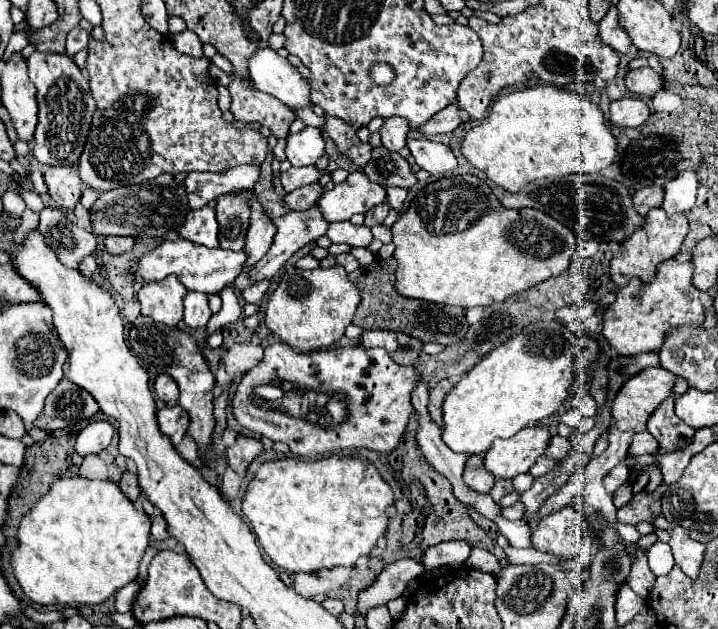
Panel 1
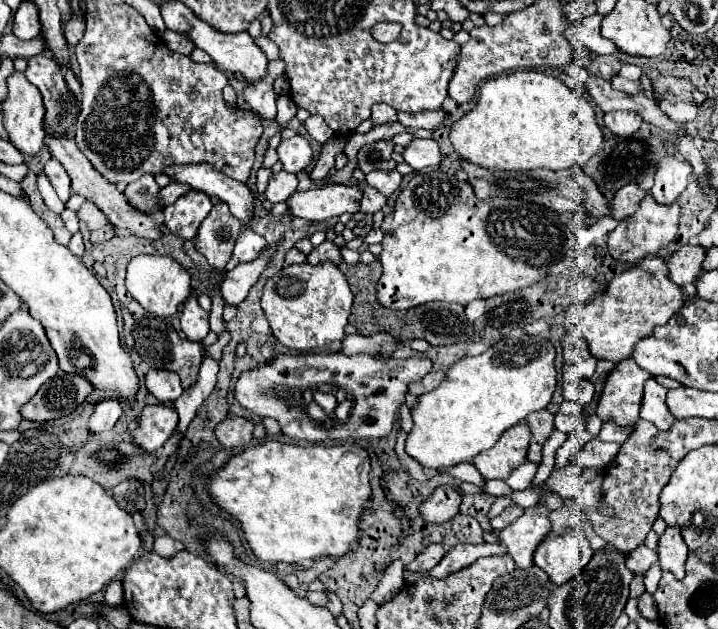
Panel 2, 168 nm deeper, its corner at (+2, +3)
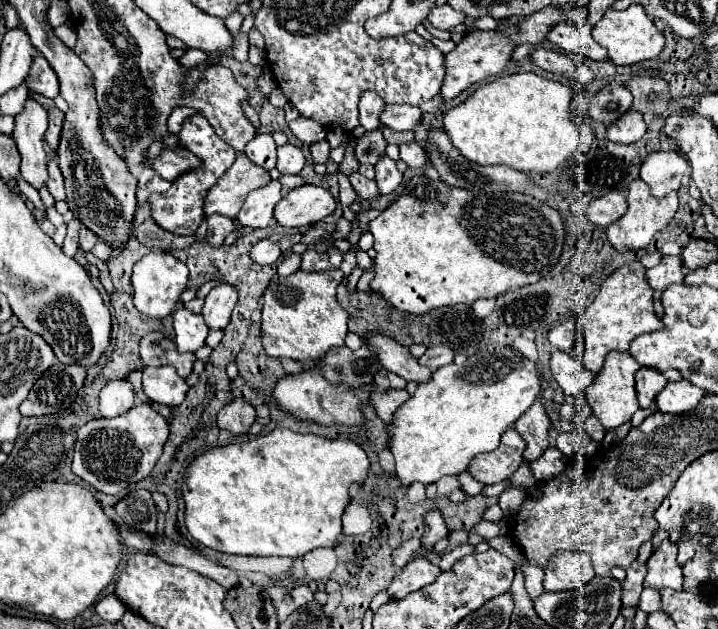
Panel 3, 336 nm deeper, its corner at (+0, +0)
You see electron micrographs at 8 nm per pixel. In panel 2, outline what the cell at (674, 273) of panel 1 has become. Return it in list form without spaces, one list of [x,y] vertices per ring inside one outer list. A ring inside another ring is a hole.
[[[653,256],[653,258],[639,260],[637,264],[633,264],[619,276],[615,276],[609,282],[607,290],[597,298],[593,298],[583,308],[581,322],[577,328],[587,338],[589,350],[595,358],[617,364],[619,360],[623,360],[633,352],[633,344],[637,340],[649,336],[649,332],[653,332],[655,326],[667,324],[673,312],[681,308],[685,296],[681,294],[681,288],[667,278],[667,272],[669,270],[665,268],[663,258]]]

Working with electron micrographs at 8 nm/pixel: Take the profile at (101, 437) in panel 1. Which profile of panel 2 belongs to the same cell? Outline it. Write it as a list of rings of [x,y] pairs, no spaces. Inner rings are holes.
[[[107,398],[103,402],[97,402],[95,412],[89,420],[89,430],[95,434],[111,430],[115,426],[115,422],[119,420],[121,412],[123,412],[123,404],[117,398]]]

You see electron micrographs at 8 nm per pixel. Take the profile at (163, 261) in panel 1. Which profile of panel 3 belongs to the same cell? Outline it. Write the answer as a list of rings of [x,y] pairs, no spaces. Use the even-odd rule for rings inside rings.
[[[261,239],[259,243],[253,243],[249,255],[251,255],[251,259],[255,263],[269,265],[269,263],[275,263],[277,261],[277,257],[281,255],[281,249],[271,239]]]

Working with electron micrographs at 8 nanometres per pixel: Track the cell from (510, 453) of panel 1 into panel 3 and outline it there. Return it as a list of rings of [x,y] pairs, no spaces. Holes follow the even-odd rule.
[[[511,427],[503,433],[501,445],[491,451],[491,453],[483,453],[477,455],[471,463],[469,463],[469,473],[485,483],[485,485],[493,485],[493,483],[501,483],[509,477],[513,477],[513,473],[521,467],[523,463],[523,451],[525,451],[525,441],[523,437]]]

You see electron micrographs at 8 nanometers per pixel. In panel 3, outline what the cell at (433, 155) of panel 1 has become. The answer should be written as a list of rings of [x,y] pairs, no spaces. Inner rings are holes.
[[[415,141],[413,143],[403,143],[399,145],[401,149],[401,159],[407,163],[409,169],[421,169],[427,163],[427,155],[423,151],[423,147],[419,147]]]

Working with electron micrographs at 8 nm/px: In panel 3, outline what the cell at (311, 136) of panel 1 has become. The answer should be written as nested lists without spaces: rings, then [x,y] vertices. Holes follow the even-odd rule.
[[[287,143],[287,145],[281,145],[277,149],[277,169],[285,175],[285,173],[291,173],[291,175],[297,175],[301,169],[305,167],[305,155],[299,147]]]

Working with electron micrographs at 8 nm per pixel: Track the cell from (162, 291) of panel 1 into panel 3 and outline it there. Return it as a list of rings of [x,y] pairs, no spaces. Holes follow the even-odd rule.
[[[147,253],[143,255],[135,265],[133,265],[133,275],[131,275],[131,285],[133,285],[133,301],[135,307],[155,319],[163,319],[171,315],[177,307],[177,301],[181,293],[187,289],[187,265],[175,259],[169,253]]]

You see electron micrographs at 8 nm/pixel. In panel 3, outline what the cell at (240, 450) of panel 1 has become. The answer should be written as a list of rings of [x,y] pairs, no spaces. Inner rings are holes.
[[[239,399],[231,401],[217,415],[219,429],[225,429],[235,437],[245,437],[253,423],[255,423],[255,409]]]

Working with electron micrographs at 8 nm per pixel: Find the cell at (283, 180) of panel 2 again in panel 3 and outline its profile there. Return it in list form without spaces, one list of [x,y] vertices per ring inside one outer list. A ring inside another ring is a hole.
[[[269,181],[267,185],[251,191],[241,207],[241,211],[237,213],[237,219],[245,225],[245,227],[269,227],[271,219],[273,219],[273,209],[275,203],[279,203],[279,199],[285,195],[283,185],[279,181]]]

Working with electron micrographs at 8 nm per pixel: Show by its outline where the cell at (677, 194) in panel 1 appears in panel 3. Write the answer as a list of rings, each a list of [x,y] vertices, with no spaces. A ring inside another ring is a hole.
[[[657,151],[643,161],[641,179],[651,187],[653,197],[663,199],[663,195],[679,189],[687,167],[689,163],[681,153]]]

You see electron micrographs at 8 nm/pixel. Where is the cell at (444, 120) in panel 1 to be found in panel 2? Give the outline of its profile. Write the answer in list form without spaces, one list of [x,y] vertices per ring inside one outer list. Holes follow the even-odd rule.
[[[425,110],[425,112],[397,112],[397,122],[407,128],[437,128],[445,118],[445,112],[439,110]]]

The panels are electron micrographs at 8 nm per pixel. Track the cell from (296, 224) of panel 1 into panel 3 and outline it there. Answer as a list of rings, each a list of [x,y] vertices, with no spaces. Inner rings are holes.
[[[219,283],[205,297],[205,307],[203,307],[201,315],[211,329],[225,329],[231,319],[231,311],[235,309],[235,303],[237,303],[235,287],[227,285],[227,283]]]

